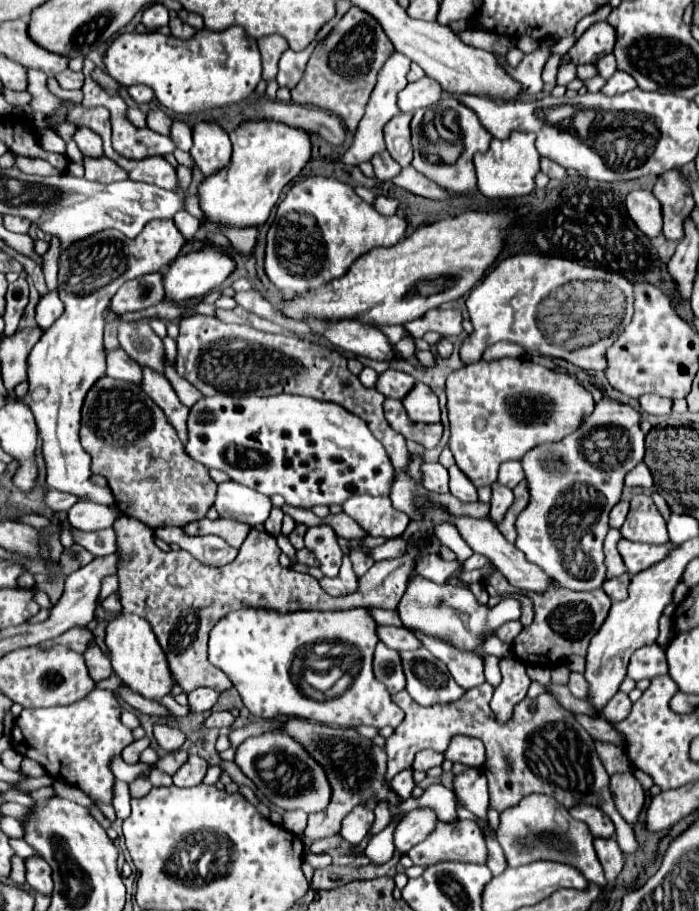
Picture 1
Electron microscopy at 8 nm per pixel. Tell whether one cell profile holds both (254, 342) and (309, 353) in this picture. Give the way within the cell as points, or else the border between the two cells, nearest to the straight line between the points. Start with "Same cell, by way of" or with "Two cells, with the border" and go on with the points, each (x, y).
Same cell, by way of (281, 348)

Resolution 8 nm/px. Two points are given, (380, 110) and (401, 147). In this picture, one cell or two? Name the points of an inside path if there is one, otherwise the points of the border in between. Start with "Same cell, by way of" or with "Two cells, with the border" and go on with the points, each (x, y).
Two cells, with the border (386, 150), (386, 144), (384, 141), (385, 126), (387, 125), (387, 122), (391, 120), (391, 118), (394, 118), (397, 114), (400, 113)

